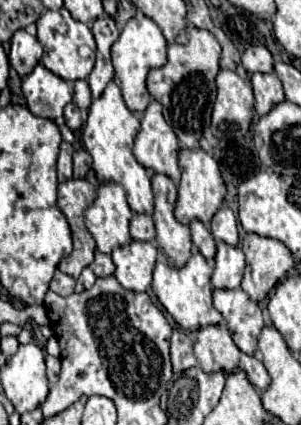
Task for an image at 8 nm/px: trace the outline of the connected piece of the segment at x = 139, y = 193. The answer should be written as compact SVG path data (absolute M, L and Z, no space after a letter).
M114 81L108 83L100 99L94 99L90 105L90 113L86 119L86 125L82 129L82 141L86 151L92 157L92 169L98 177L98 181L112 181L126 189L128 205L134 213L146 213L150 215L154 211L154 195L152 185L146 169L136 161L132 155L134 147L134 133L138 133L138 117L128 111L122 93Z

